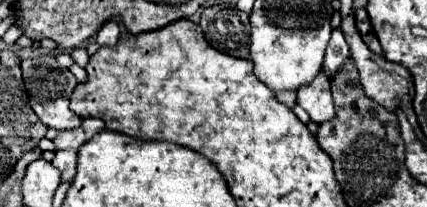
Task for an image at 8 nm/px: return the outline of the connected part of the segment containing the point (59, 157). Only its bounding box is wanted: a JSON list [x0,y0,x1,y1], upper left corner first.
[51,148,77,182]

